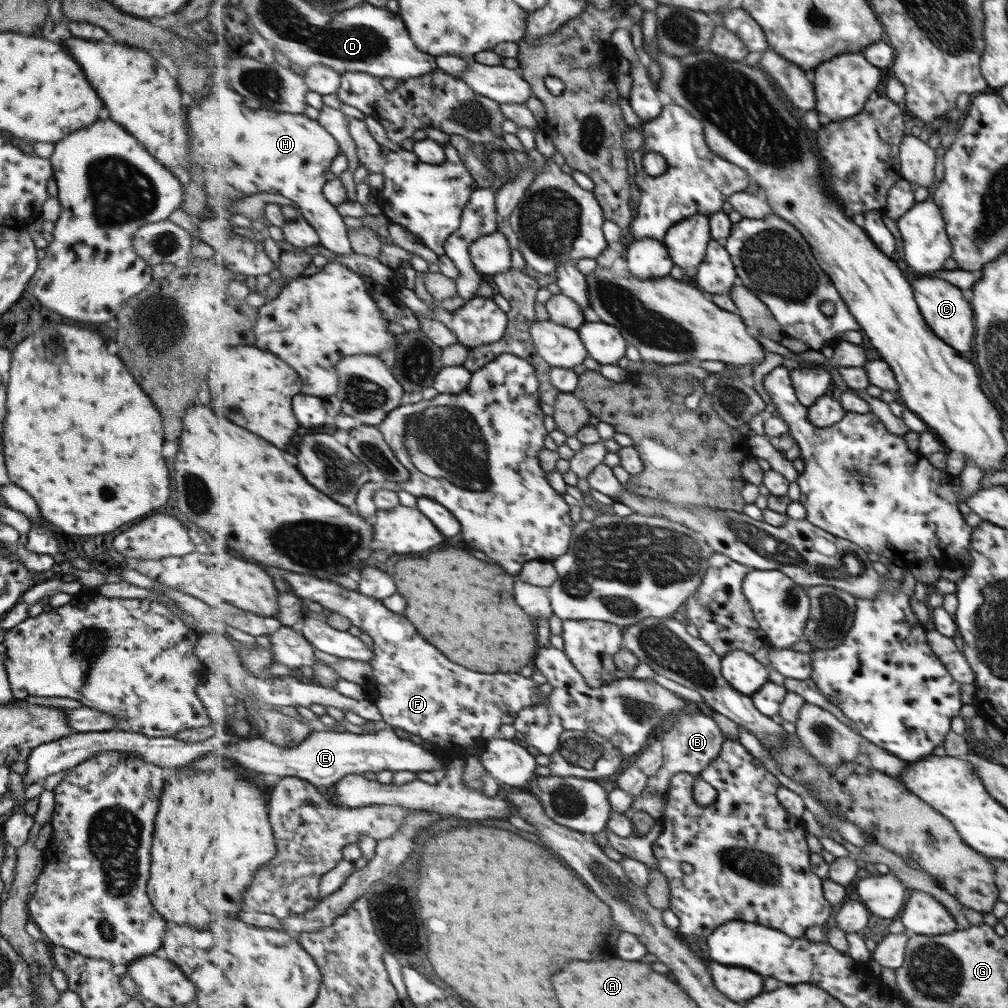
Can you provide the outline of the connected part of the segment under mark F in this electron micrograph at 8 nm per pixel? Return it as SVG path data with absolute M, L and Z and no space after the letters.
M282 572L297 595L349 618L362 633L371 635L375 656L369 663L374 669L366 688L369 699L378 705L390 726L449 748L453 748L453 744L465 748L485 746L491 739L502 738L501 726L514 724L518 714L527 707L550 703L549 696L537 693L539 685L530 677L514 672L481 674L451 662L419 634L409 618L391 612L381 600L357 590L347 590L329 579Z

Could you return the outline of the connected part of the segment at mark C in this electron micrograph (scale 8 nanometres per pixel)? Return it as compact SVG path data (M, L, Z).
M923 274L923 278L921 275L917 275L912 284L918 308L934 335L942 341L946 341L957 352L969 350L971 340L973 340L973 312L971 312L971 306L965 297L966 294L963 294L962 291L959 292L960 289L956 286L947 284L947 281L931 278L925 274Z

